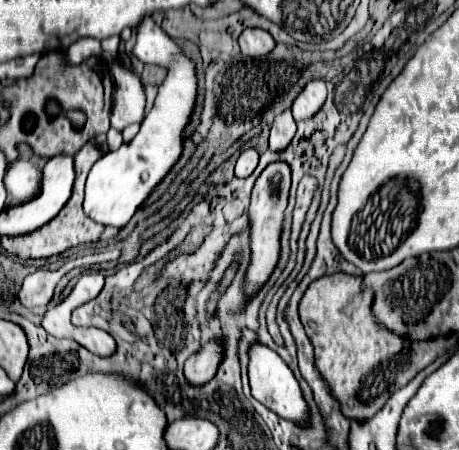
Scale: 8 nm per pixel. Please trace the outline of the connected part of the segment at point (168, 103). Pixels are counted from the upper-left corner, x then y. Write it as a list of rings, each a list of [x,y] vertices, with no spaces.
[[[151,16],[141,18],[137,26],[137,44],[133,54],[145,62],[163,66],[167,70],[164,82],[158,88],[154,105],[141,123],[137,136],[121,144],[119,150],[106,153],[93,164],[85,186],[85,214],[103,224],[123,228],[133,214],[147,202],[153,190],[165,180],[173,166],[181,160],[185,126],[191,122],[197,100],[197,70],[195,62],[153,22]]]

